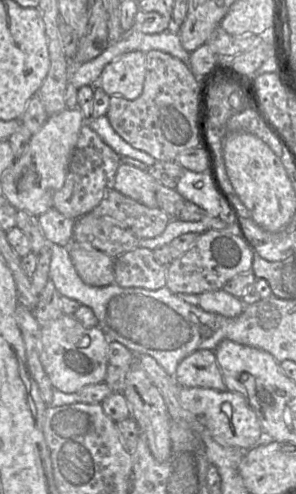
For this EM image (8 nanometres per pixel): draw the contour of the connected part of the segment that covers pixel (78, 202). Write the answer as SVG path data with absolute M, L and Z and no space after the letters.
M85 123L80 129L77 144L71 155L65 183L53 195L53 208L75 220L90 213L114 188L115 175L120 164L120 155Z

